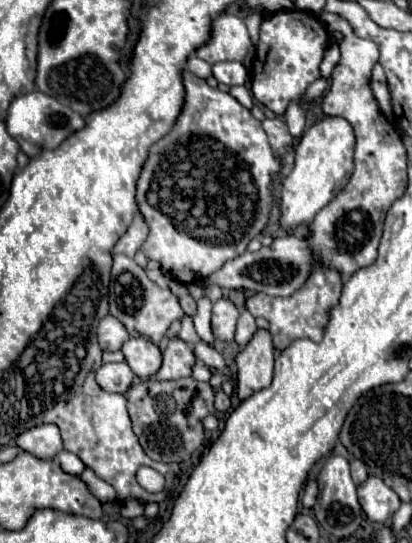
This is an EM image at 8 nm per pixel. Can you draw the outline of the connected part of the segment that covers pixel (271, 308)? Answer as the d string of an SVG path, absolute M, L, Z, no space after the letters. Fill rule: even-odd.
M313 264L311 274L305 280L305 284L299 290L295 290L291 296L279 298L279 296L267 296L267 294L259 292L247 300L247 310L253 316L263 316L269 320L273 346L277 350L285 350L297 338L311 338L311 340L319 342L323 336L323 330L327 326L329 308L339 302L341 286L343 286L341 272L335 272L333 268L325 268L321 264Z

